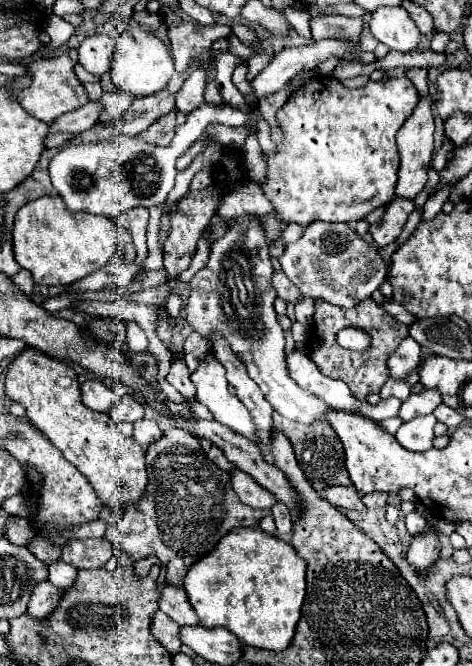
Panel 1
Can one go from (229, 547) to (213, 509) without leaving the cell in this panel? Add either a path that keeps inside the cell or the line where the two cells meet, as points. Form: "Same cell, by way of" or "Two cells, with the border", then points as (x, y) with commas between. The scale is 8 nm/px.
Two cells, with the border (193, 563), (205, 558), (205, 555), (208, 555), (220, 543), (220, 540), (229, 534), (229, 531), (236, 528), (259, 526)

